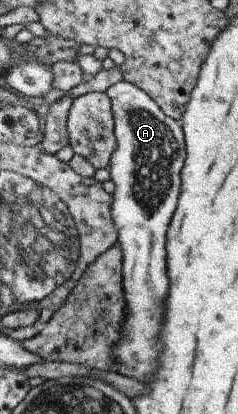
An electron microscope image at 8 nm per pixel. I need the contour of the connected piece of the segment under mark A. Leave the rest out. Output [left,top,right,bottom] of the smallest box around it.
[104,80,185,382]

